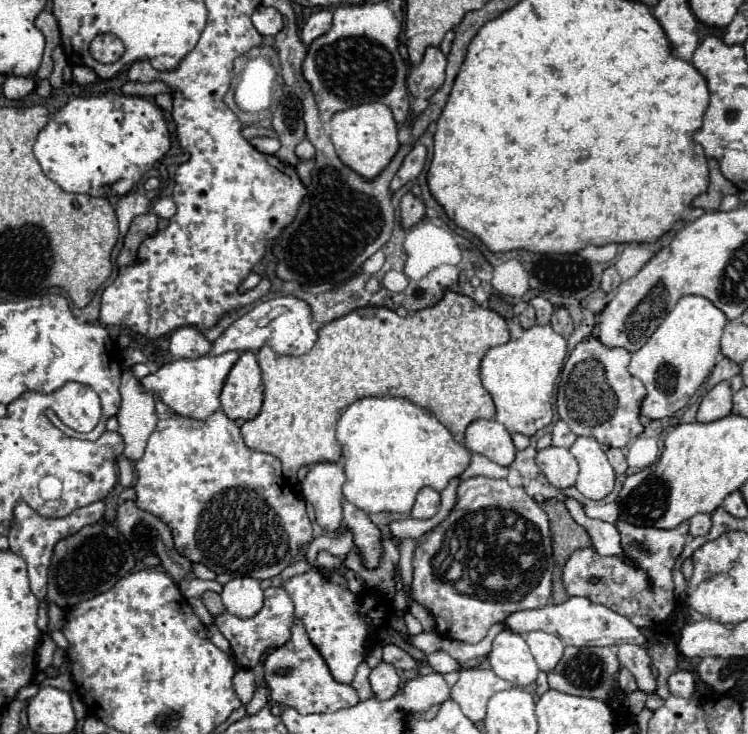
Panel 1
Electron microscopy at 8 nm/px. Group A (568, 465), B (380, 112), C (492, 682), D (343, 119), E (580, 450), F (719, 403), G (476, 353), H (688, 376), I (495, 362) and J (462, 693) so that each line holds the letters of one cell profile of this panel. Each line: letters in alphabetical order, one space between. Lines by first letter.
A
B D
C J
E
F
G
H
I

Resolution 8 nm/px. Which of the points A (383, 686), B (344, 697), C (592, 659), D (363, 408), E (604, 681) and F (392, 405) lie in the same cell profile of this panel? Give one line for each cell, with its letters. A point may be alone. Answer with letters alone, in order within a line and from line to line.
A
B
C E
D F

